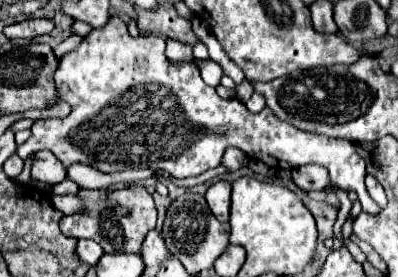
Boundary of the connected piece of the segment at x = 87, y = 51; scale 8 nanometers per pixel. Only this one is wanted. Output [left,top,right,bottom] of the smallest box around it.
[16,16,380,216]

